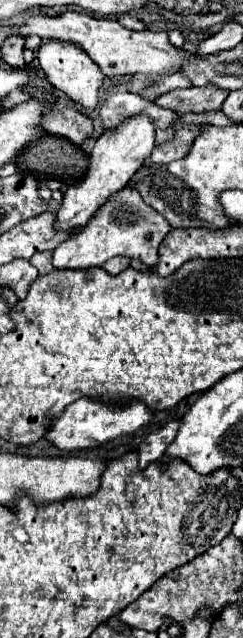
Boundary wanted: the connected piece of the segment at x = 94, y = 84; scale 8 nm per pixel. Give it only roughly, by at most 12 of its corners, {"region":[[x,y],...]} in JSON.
{"region":[[48,41],[38,65],[82,109],[104,75],[78,45]]}

